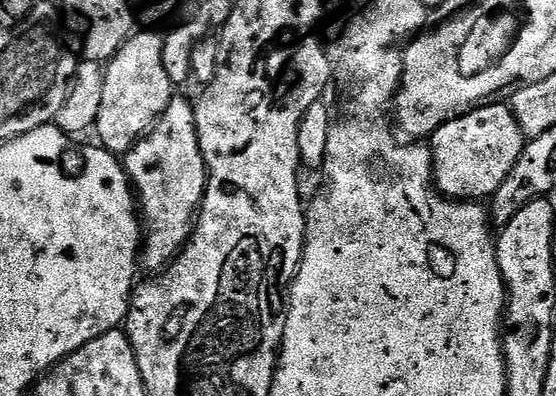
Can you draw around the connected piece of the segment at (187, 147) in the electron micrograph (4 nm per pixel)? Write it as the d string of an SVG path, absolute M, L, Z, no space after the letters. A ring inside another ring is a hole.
M175 96L158 118L153 129L124 155L123 165L139 195L139 213L143 219L143 249L140 265L153 272L164 272L177 261L197 220L197 211L205 199L209 170L199 148L197 112L188 97Z

